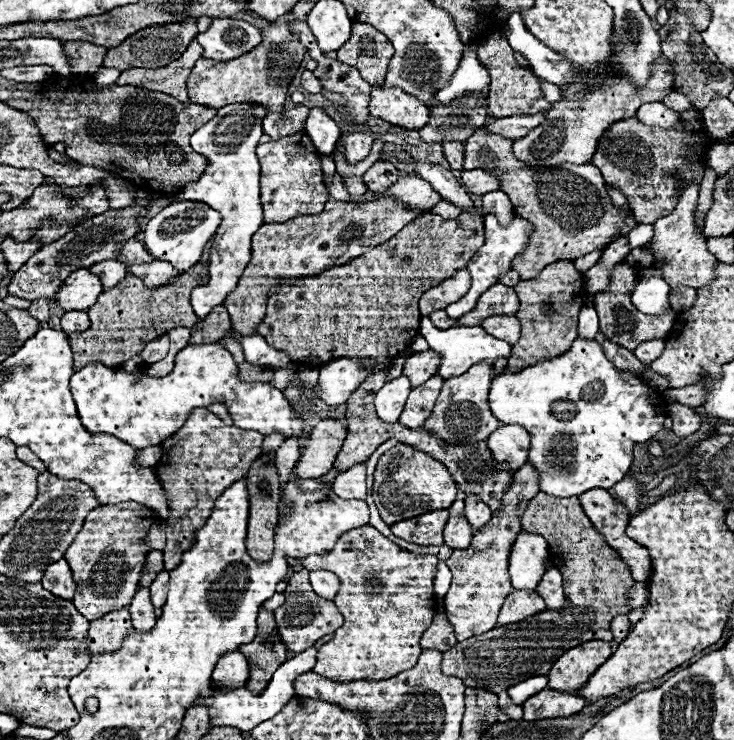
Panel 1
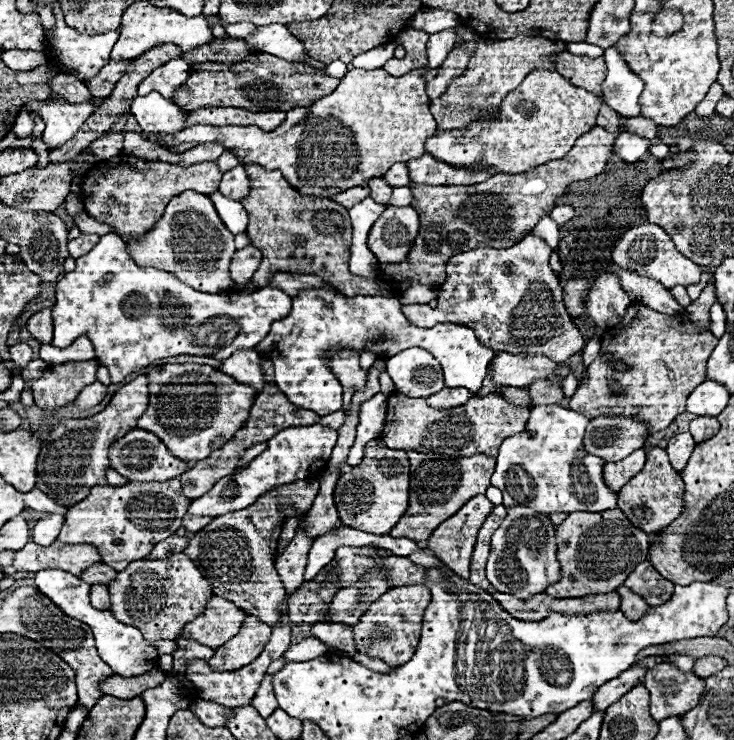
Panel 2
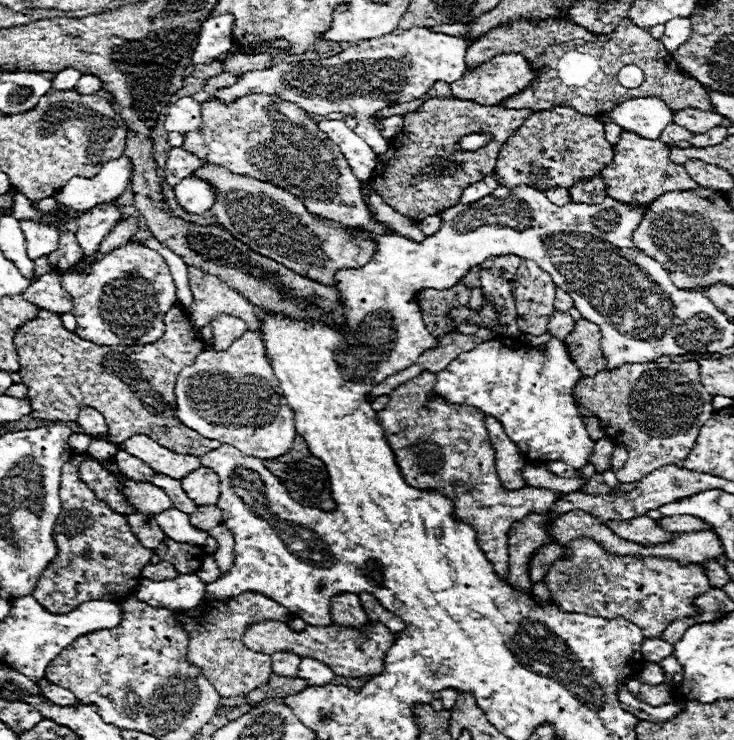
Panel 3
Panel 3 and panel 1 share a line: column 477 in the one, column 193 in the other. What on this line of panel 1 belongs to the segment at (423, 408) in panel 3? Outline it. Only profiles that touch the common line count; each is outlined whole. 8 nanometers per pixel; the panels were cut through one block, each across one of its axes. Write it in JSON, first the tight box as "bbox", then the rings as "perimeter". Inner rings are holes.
{"bbox":[156,408,262,570],"perimeter":[[[194,408],[176,434],[162,442],[162,456],[156,464],[158,482],[166,492],[170,516],[166,518],[168,542],[164,548],[164,568],[174,570],[182,558],[182,552],[194,540],[194,530],[204,526],[216,496],[220,496],[228,484],[240,480],[250,470],[252,462],[262,452],[262,434],[244,432],[236,426],[226,426],[216,414],[206,408]]]}

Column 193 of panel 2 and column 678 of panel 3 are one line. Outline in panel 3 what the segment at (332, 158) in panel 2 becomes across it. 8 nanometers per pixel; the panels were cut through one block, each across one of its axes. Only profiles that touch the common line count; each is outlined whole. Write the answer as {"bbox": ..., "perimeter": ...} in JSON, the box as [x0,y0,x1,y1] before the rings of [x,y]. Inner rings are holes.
{"bbox":[660,124,692,146],"perimeter":[[[670,124],[670,126],[662,132],[660,140],[662,140],[664,144],[668,144],[668,146],[674,146],[676,142],[688,140],[690,136],[692,136],[692,134],[690,134],[686,128],[682,128],[682,126],[678,126],[678,124]]]}

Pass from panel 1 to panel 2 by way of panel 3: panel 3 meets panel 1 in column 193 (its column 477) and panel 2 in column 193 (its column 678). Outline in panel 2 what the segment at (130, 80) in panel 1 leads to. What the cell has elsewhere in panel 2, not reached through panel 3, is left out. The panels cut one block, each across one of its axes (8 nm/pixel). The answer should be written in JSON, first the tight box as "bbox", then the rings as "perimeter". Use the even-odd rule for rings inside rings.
{"bbox":[174,54,338,112],"perimeter":[[[254,54],[246,62],[238,62],[234,66],[214,62],[192,66],[190,78],[176,92],[174,102],[184,110],[200,110],[204,106],[236,106],[252,112],[288,112],[292,110],[292,106],[312,106],[316,98],[322,98],[324,94],[336,90],[338,82],[338,78],[330,78],[328,74],[308,64],[284,62],[282,58],[276,58],[272,54]]]}

